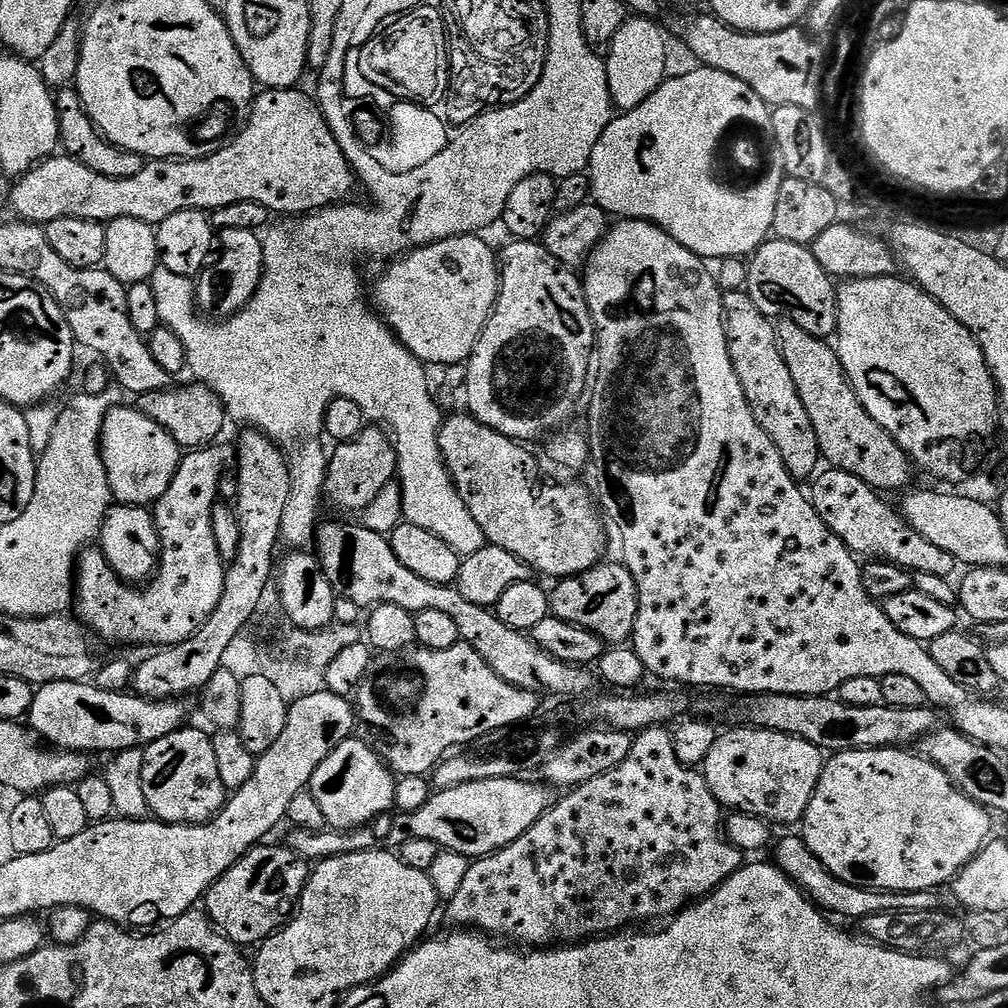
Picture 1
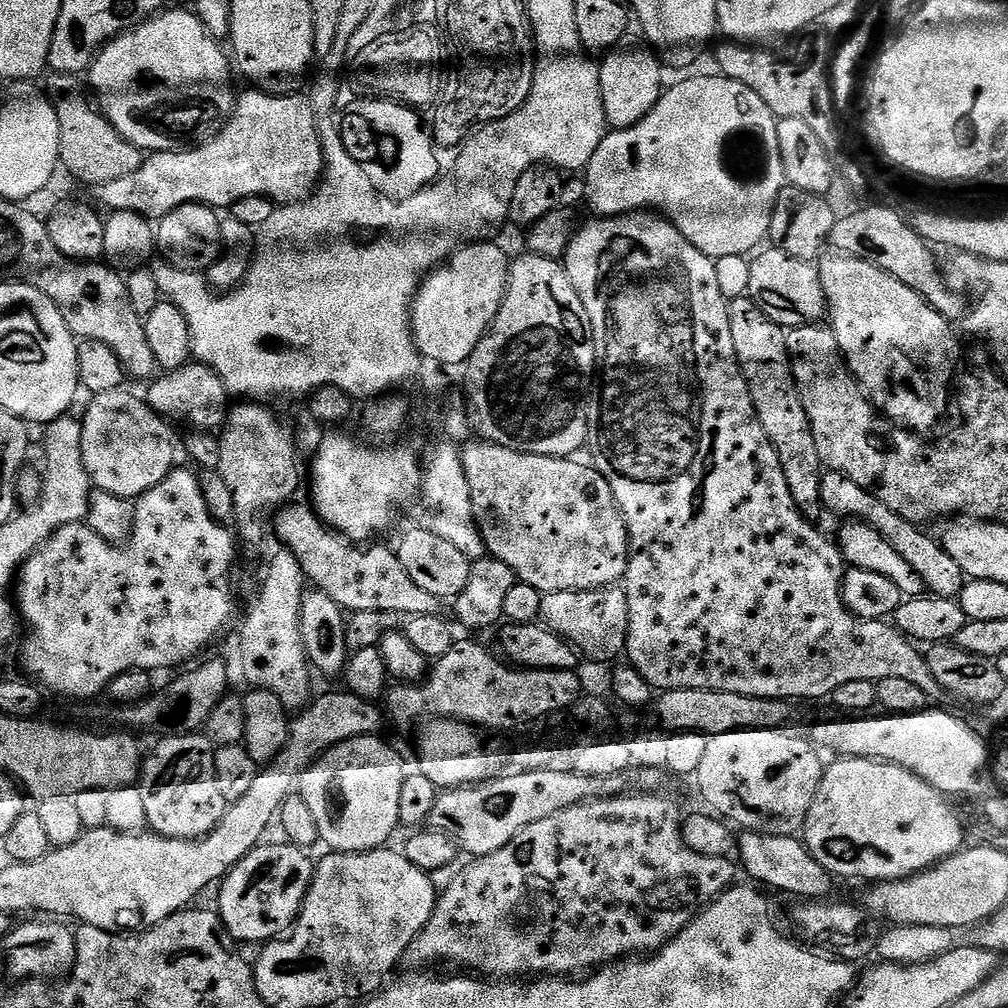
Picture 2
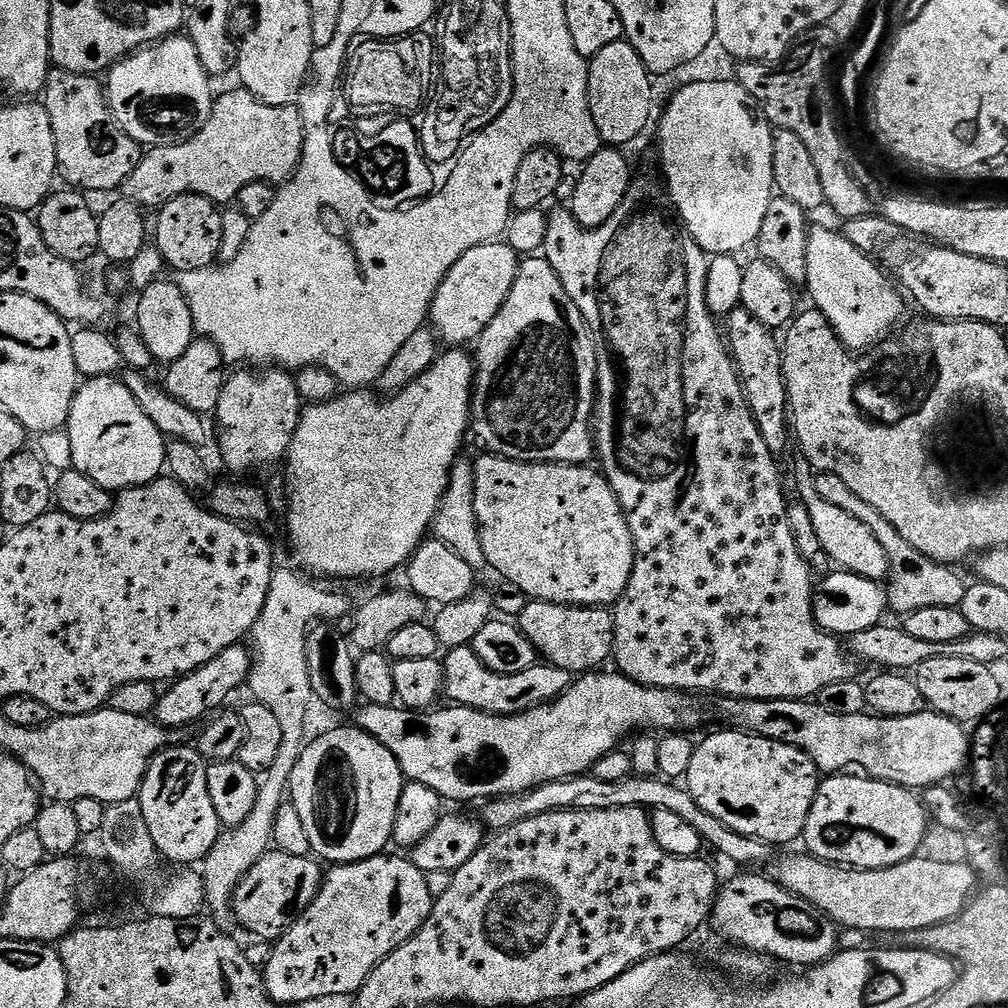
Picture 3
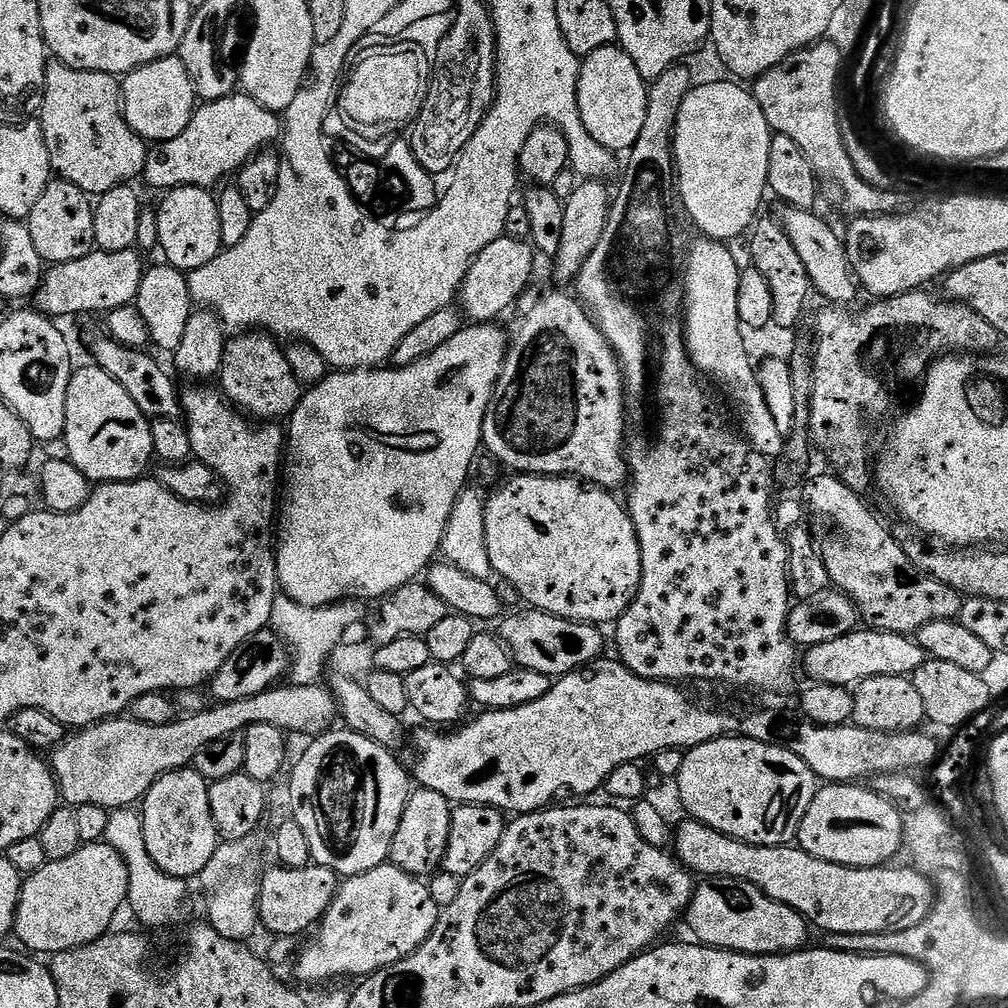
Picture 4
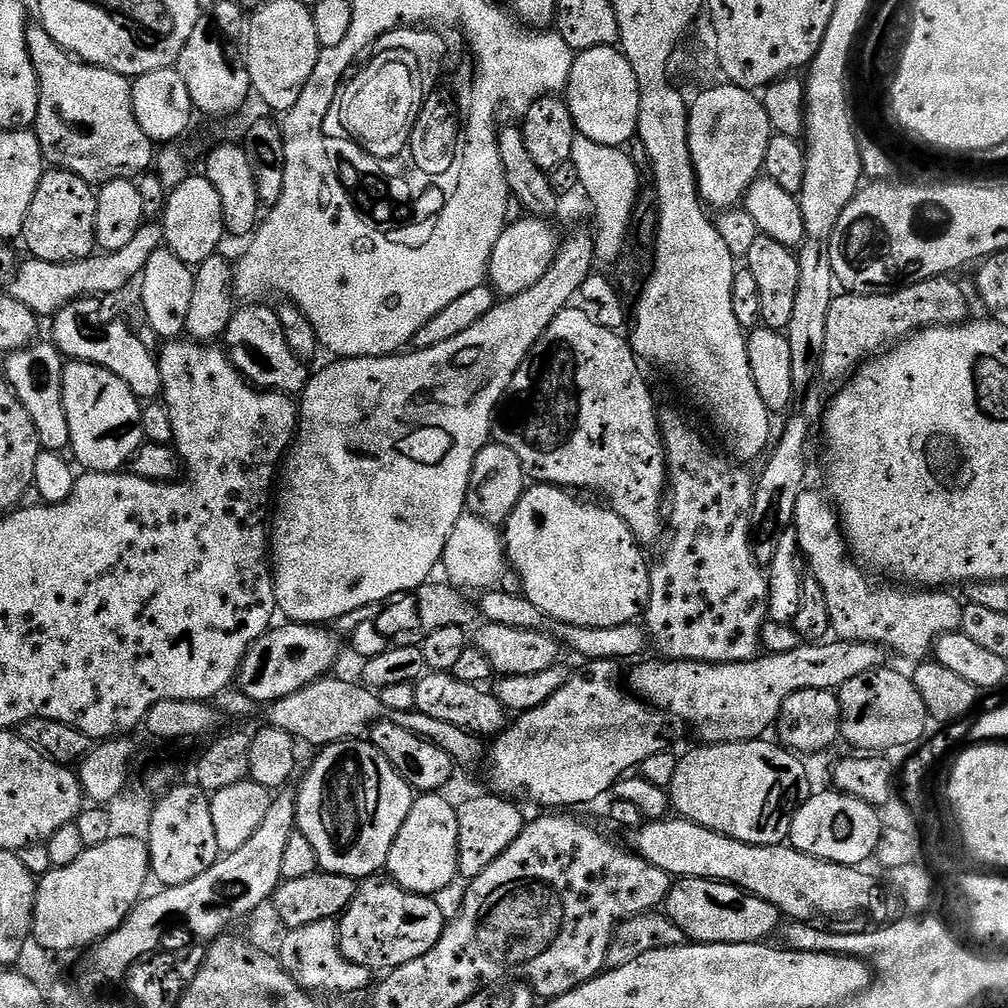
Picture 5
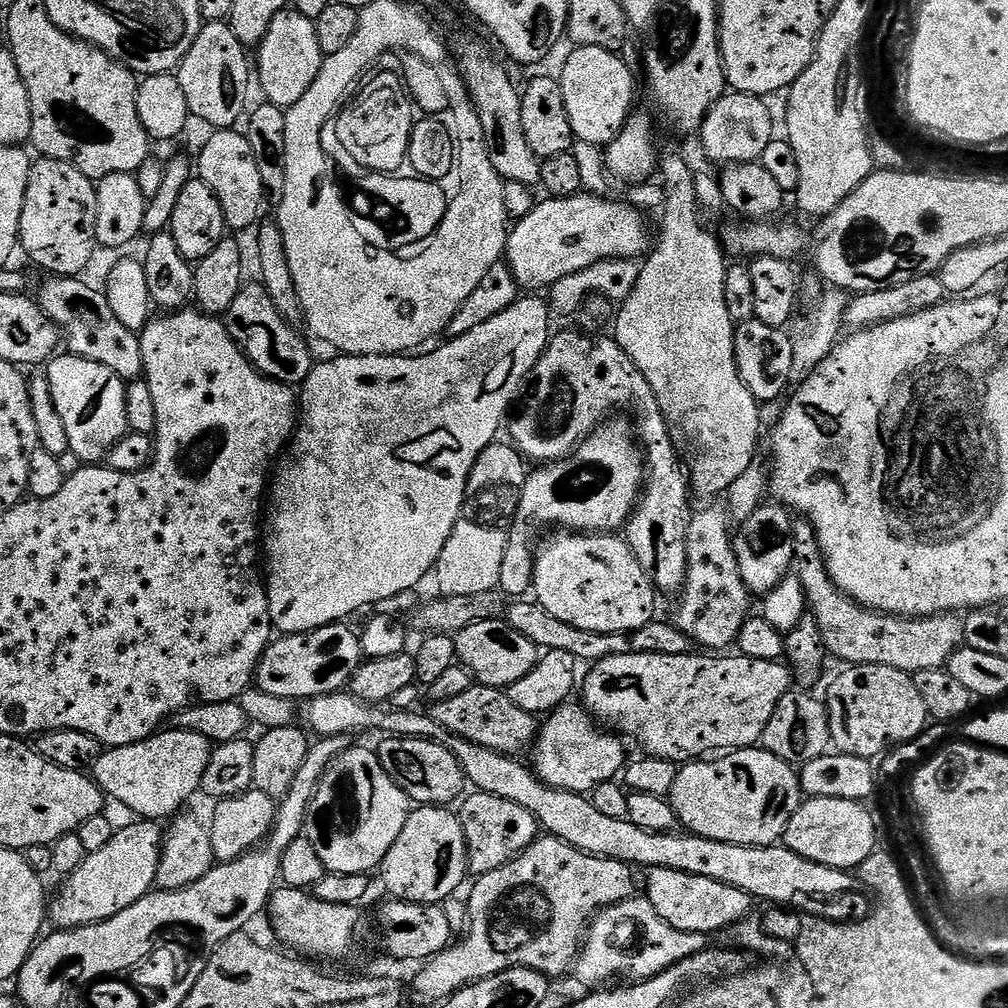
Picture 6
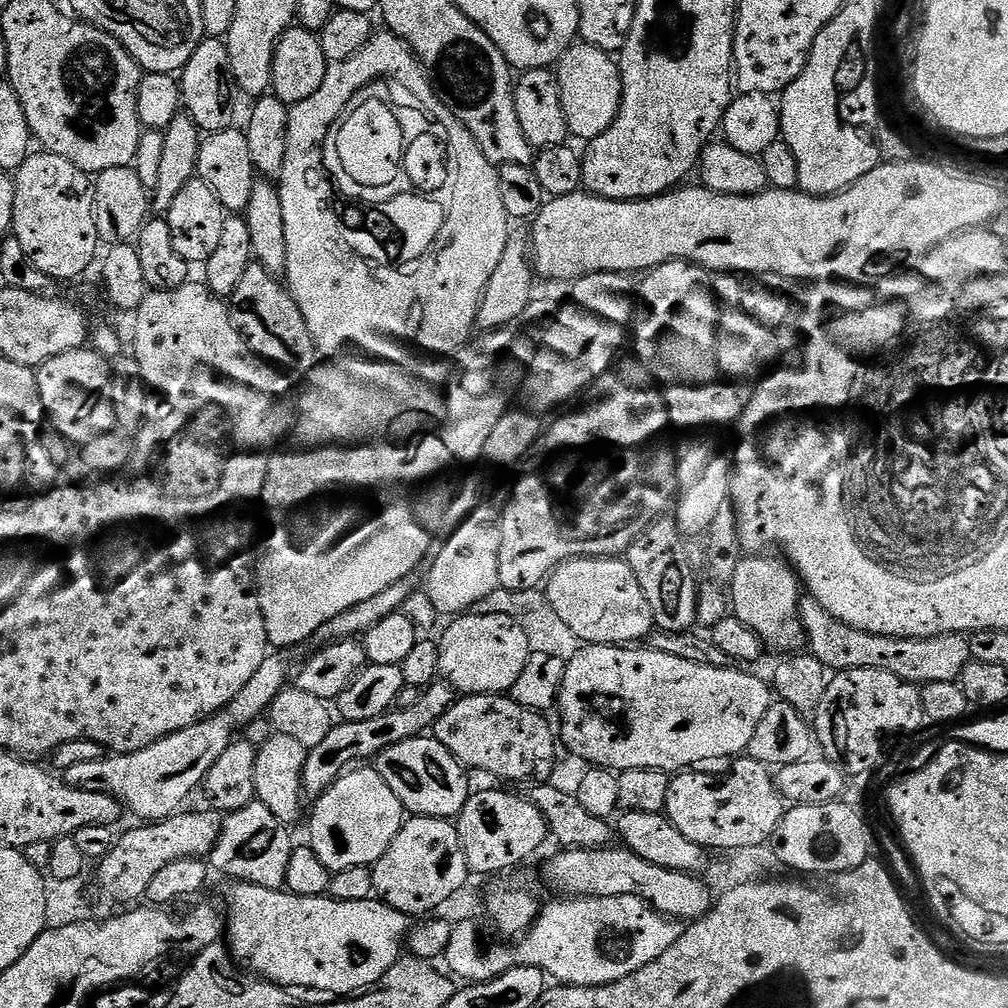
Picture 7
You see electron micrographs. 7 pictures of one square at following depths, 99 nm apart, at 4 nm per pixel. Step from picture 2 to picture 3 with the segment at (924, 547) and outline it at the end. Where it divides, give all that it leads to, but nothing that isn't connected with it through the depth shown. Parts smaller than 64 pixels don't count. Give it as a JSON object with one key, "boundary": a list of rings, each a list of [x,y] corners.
{"boundary":[[[821,472],[815,477],[815,481],[818,494],[826,498],[826,502],[834,502],[834,506],[846,510],[846,514],[854,514],[854,518],[870,526],[870,530],[874,530],[874,538],[882,542],[882,550],[886,550],[888,555],[886,595],[888,607],[893,613],[896,611],[907,614],[914,610],[926,610],[926,606],[959,608],[966,581],[956,573],[959,571],[955,567],[939,564],[918,554],[918,550],[914,550],[914,546],[910,546],[910,542],[906,542],[906,538],[902,538],[902,534],[898,534],[898,530],[894,530],[894,526],[890,526],[890,522],[886,522],[886,518],[882,518],[878,510],[874,510],[874,506],[862,502],[862,498],[858,498],[858,494],[854,494],[854,490],[850,490],[850,486],[842,482],[842,478],[829,472]]]}

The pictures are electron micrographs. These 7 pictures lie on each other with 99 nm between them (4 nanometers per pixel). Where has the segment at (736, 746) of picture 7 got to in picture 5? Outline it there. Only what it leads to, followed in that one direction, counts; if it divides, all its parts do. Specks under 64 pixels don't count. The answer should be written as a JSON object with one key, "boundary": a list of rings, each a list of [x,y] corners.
{"boundary":[[[839,638],[833,639],[831,642],[804,642],[800,647],[790,650],[790,654],[760,654],[754,660],[746,662],[734,662],[733,664],[707,664],[706,662],[698,662],[697,660],[665,660],[663,658],[655,658],[656,660],[645,659],[645,664],[637,663],[636,669],[632,672],[632,684],[630,688],[637,697],[646,698],[649,705],[655,706],[657,709],[666,710],[669,717],[677,716],[680,720],[685,720],[692,727],[692,732],[697,736],[697,741],[704,744],[733,744],[734,742],[742,742],[743,740],[758,740],[765,735],[767,728],[771,729],[776,721],[780,718],[780,711],[786,702],[786,698],[790,698],[790,694],[794,694],[798,690],[806,690],[813,688],[814,690],[838,690],[846,682],[850,682],[850,678],[858,678],[858,674],[866,674],[870,670],[881,667],[885,663],[885,649],[879,644],[867,644],[866,642],[850,642]]]}

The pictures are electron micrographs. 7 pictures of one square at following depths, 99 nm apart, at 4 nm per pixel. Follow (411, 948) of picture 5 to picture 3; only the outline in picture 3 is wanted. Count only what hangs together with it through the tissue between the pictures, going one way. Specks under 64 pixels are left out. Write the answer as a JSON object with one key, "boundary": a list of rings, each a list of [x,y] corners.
{"boundary":[[[388,855],[371,856],[353,864],[338,864],[327,869],[320,893],[293,922],[287,934],[273,943],[270,962],[262,969],[268,997],[274,1002],[282,1006],[301,1006],[314,998],[359,992],[375,968],[424,925],[434,903],[434,891],[428,885],[429,877],[418,870],[411,859]]]}

